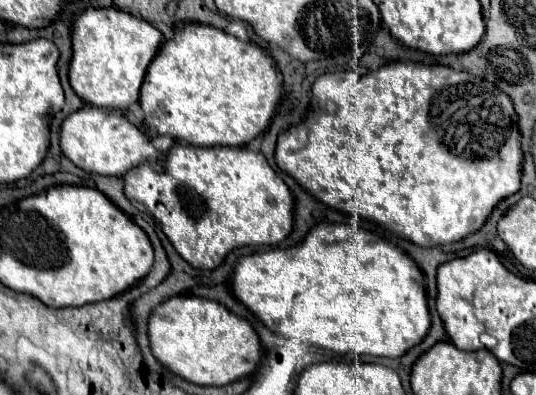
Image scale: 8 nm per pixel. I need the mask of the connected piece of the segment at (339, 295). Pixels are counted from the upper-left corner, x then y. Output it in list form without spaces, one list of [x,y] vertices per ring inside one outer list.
[[[317,224],[295,246],[241,256],[233,266],[231,290],[271,332],[337,354],[399,358],[421,342],[431,326],[421,268],[397,246],[356,225]]]

